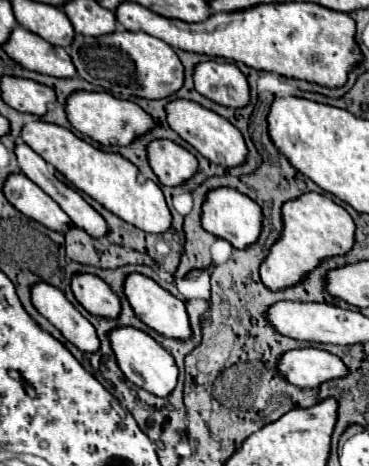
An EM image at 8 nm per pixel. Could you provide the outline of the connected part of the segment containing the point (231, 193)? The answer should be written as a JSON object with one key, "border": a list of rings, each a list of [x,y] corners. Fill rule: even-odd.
{"border":[[[219,188],[219,190],[211,190],[207,194],[207,200],[203,204],[201,222],[207,232],[215,234],[217,238],[227,240],[229,244],[233,244],[239,250],[249,248],[261,236],[261,208],[249,196],[245,196],[233,188]]]}

